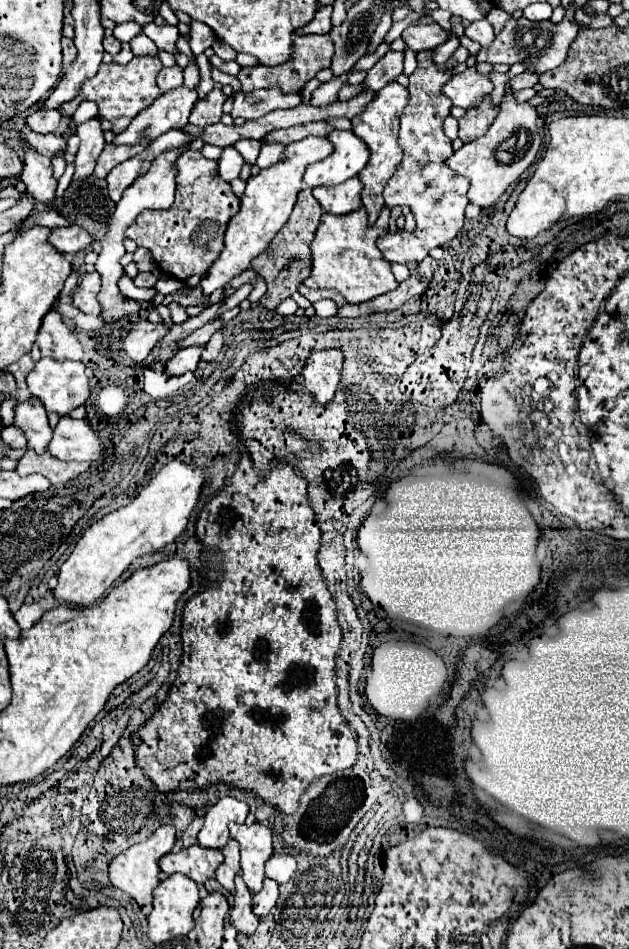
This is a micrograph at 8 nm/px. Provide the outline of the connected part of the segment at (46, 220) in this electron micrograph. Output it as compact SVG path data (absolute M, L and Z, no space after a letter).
M43 212L43 214L35 214L35 216L31 216L25 224L23 224L23 228L25 226L31 226L31 224L43 224L43 226L49 226L49 228L55 228L55 226L71 226L71 222L67 220L67 218L63 218L61 214L57 214L57 212Z

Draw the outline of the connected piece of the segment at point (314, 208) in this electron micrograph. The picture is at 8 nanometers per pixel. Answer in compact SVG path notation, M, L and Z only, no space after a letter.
M303 188L299 192L297 204L295 204L285 228L273 238L271 246L251 262L251 268L257 274L261 274L263 280L267 282L267 292L259 300L259 304L265 310L273 312L285 298L293 296L297 292L297 286L309 276L309 270L311 270L311 240L313 240L313 236L317 232L321 214L323 214L323 208L313 198L311 188Z

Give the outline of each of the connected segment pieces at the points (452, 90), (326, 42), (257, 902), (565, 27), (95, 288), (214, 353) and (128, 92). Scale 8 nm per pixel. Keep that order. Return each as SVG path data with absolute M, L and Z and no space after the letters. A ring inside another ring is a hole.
M467 68L461 74L455 74L445 86L445 96L451 98L453 106L461 108L477 108L485 96L493 92L493 82L489 74L479 74L477 68Z
M311 34L311 36L297 36L293 40L293 48L295 48L295 58L285 62L285 66L275 66L275 68L267 68L267 66L253 66L253 68L243 68L239 72L239 80L245 92L253 92L259 88L281 88L283 92L301 92L301 88L317 76L319 70L329 68L331 64L331 56L333 56L333 42L329 36L321 34Z
M265 880L263 890L253 894L253 912L257 916L267 916L273 910L277 896L279 896L279 884L275 880Z
M569 10L567 16L563 18L561 24L551 24L551 22L541 22L535 24L527 18L521 20L509 20L507 26L497 34L497 38L493 40L493 44L489 48L481 48L477 54L477 62L491 62L491 64L525 64L529 66L531 72L543 74L547 70L553 70L557 66L561 66L567 58L567 50L571 46L571 42L577 36L577 26L571 22L573 10ZM571 12L571 14L569 14Z
M99 272L85 274L83 280L79 282L79 286L71 294L71 304L75 308L79 308L83 314L99 316L99 312L101 312L101 306L97 302L99 290L101 290L101 276L99 276Z
M215 332L213 334L213 338L207 342L207 346L205 346L205 350L203 350L203 354L201 354L201 360L205 360L205 362L215 362L217 360L217 356L219 356L219 352L221 352L221 348L223 348L223 334L221 332Z
M151 56L133 58L127 66L101 64L99 72L83 84L83 94L85 94L87 100L91 100L91 102L95 102L99 106L99 118L109 120L111 126L113 126L113 132L119 134L121 130L125 130L129 126L129 122L145 106L153 104L153 100L161 96L161 92L157 88L157 82L155 82L161 68L163 68L161 60L151 58Z

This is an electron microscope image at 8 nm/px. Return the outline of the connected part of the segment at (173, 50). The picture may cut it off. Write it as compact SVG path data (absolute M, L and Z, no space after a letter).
M147 24L147 26L143 26L143 32L145 32L145 36L149 36L157 44L159 50L165 50L169 54L179 54L179 50L175 46L177 38L179 38L177 26L169 26L169 24L165 24L165 26Z

